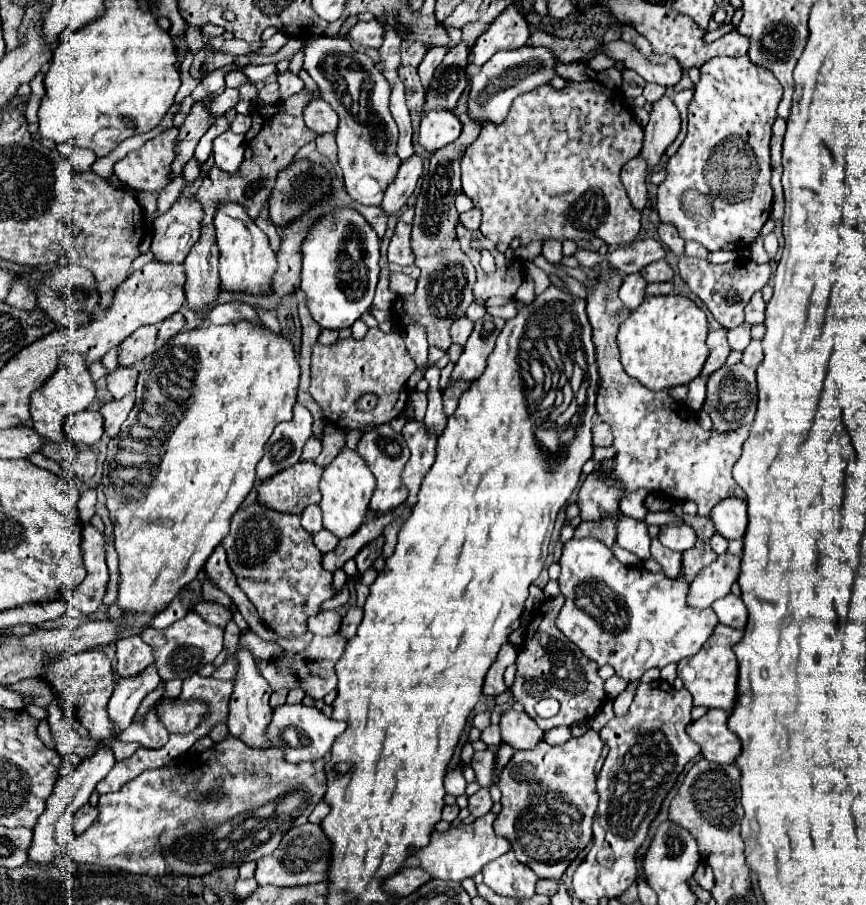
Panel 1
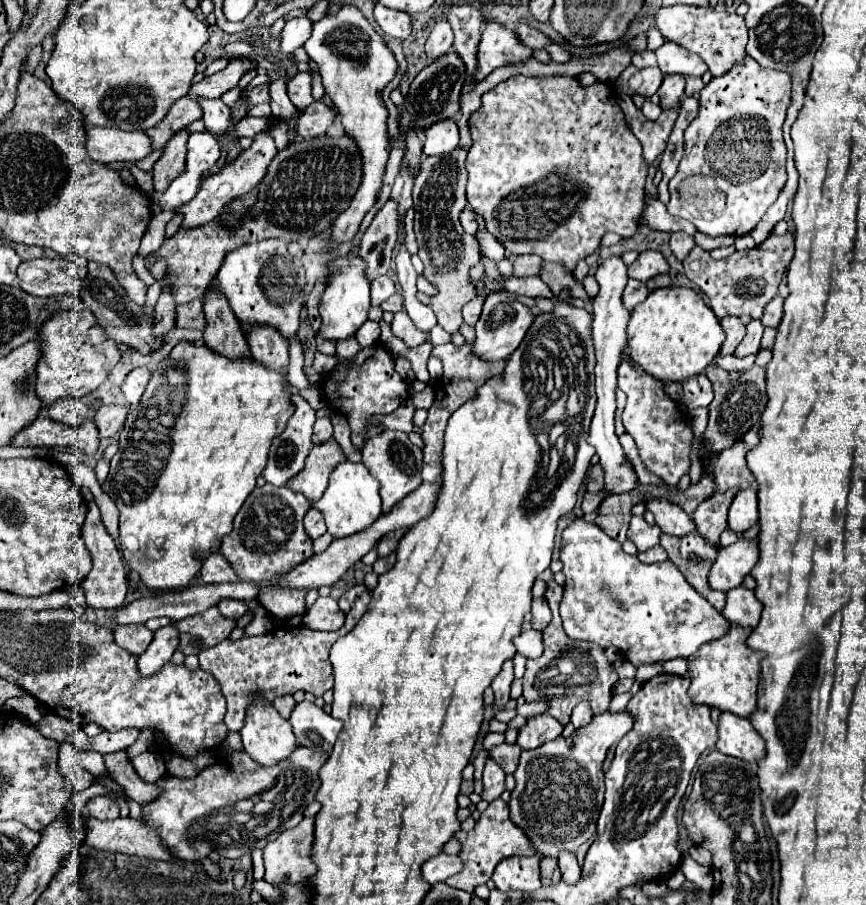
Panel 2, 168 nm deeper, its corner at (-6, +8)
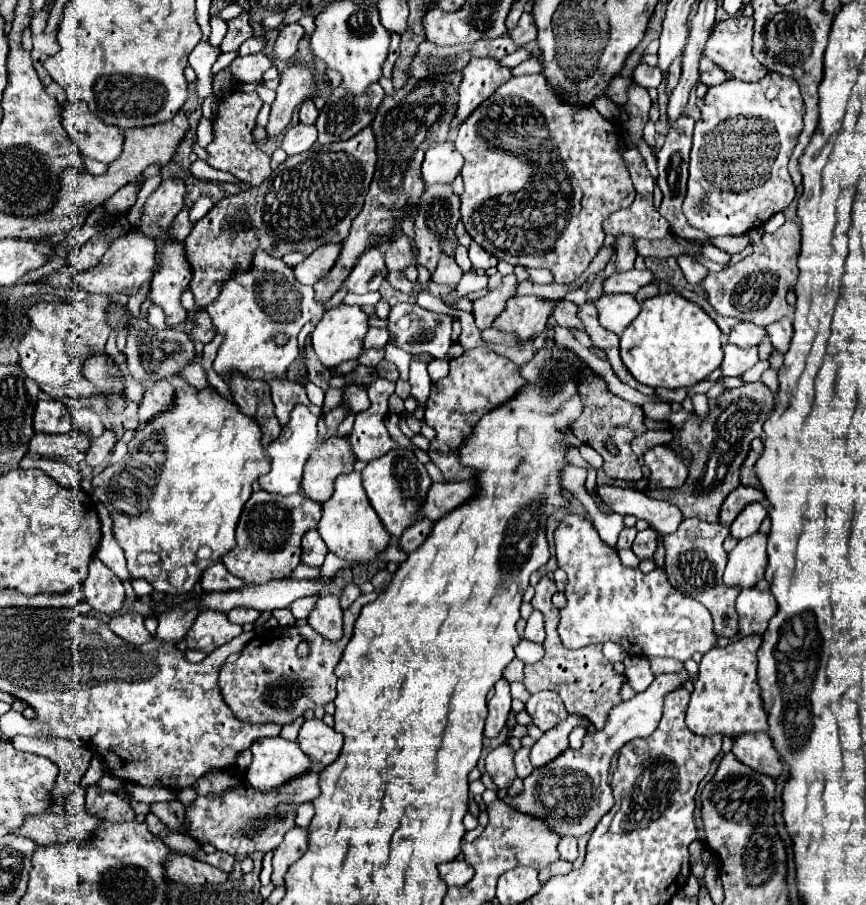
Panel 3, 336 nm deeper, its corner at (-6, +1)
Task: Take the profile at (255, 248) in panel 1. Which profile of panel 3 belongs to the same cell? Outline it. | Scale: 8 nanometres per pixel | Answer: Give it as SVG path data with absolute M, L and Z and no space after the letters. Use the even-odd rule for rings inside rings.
M263 250L255 252L255 260L251 264L251 272L231 272L231 276L227 280L223 280L223 288L219 292L219 296L205 308L217 328L217 334L223 336L221 348L217 352L217 358L213 362L213 368L219 376L227 376L227 372L231 372L233 368L243 372L243 376L249 378L261 378L261 380L269 380L269 378L285 378L285 372L289 368L289 364L295 360L297 356L297 334L301 332L301 328L313 320L313 318L321 318L323 308L315 302L313 296L313 286L303 286L295 282L293 276L293 268L287 266L283 262L283 258L271 256ZM279 334L289 336L287 344L277 346L275 338Z

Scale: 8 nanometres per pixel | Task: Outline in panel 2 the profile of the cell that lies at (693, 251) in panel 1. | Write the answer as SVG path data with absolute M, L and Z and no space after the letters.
M645 199L645 209L643 217L637 221L639 225L647 225L653 231L663 231L663 233L677 233L683 231L687 235L695 235L695 225L687 219L679 219L667 213L667 207L659 199Z

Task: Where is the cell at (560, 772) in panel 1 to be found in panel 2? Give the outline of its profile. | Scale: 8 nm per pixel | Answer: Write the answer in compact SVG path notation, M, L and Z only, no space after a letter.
M627 709L605 711L595 715L589 725L577 729L571 737L561 735L541 745L539 749L521 753L521 761L515 771L517 787L513 789L511 801L509 801L511 821L515 821L515 825L519 825L527 833L527 837L531 839L535 849L539 849L543 857L557 857L561 849L575 851L579 845L583 845L587 839L595 835L597 817L599 817L599 811L603 805L603 793L605 793L603 761L605 761L607 749L613 743L617 743L625 733L629 733L633 729L633 723L635 723L635 717Z

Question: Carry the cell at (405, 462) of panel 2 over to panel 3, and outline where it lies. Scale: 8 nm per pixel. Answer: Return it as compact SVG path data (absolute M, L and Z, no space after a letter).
M395 450L383 454L383 458L379 460L371 460L371 464L363 468L361 476L363 476L363 488L371 500L371 506L379 514L383 526L389 530L389 534L399 538L399 534L413 524L413 514L421 508L427 490L431 486L431 478L425 466L417 460L413 452Z

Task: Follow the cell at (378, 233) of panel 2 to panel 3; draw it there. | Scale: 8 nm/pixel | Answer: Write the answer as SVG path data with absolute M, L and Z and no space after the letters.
M379 246L367 248L363 256L359 256L355 268L351 270L347 278L347 288L349 292L355 294L365 294L371 290L379 290L381 282L387 278L389 270L385 264L385 252Z

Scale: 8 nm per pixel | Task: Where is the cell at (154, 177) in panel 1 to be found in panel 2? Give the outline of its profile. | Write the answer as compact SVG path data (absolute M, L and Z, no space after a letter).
M89 127L87 155L101 163L139 161L151 153L151 139L143 131L123 131L119 127Z

